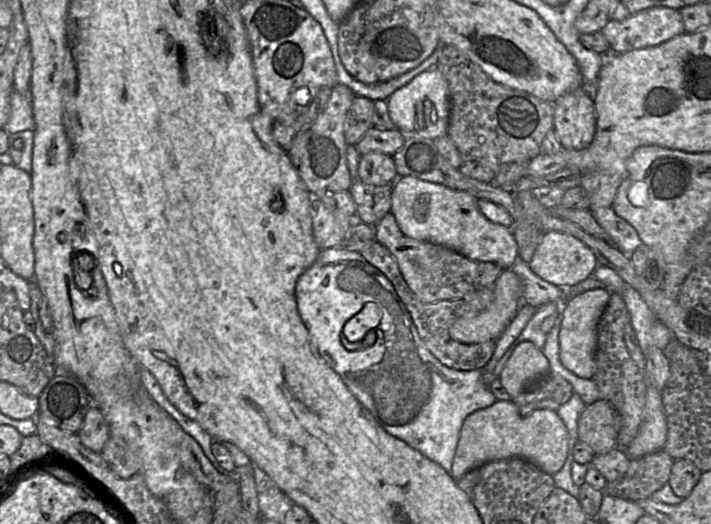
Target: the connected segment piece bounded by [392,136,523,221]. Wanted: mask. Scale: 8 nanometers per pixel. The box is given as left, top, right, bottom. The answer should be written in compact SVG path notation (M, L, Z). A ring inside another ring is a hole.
M406 136L403 146L392 156L398 177L412 176L432 183L442 184L448 188L465 191L479 199L486 199L505 208L513 221L523 215L521 205L516 195L505 191L500 187L494 187L487 182L482 182L465 176L459 170L451 166L439 153L435 140L422 137Z

